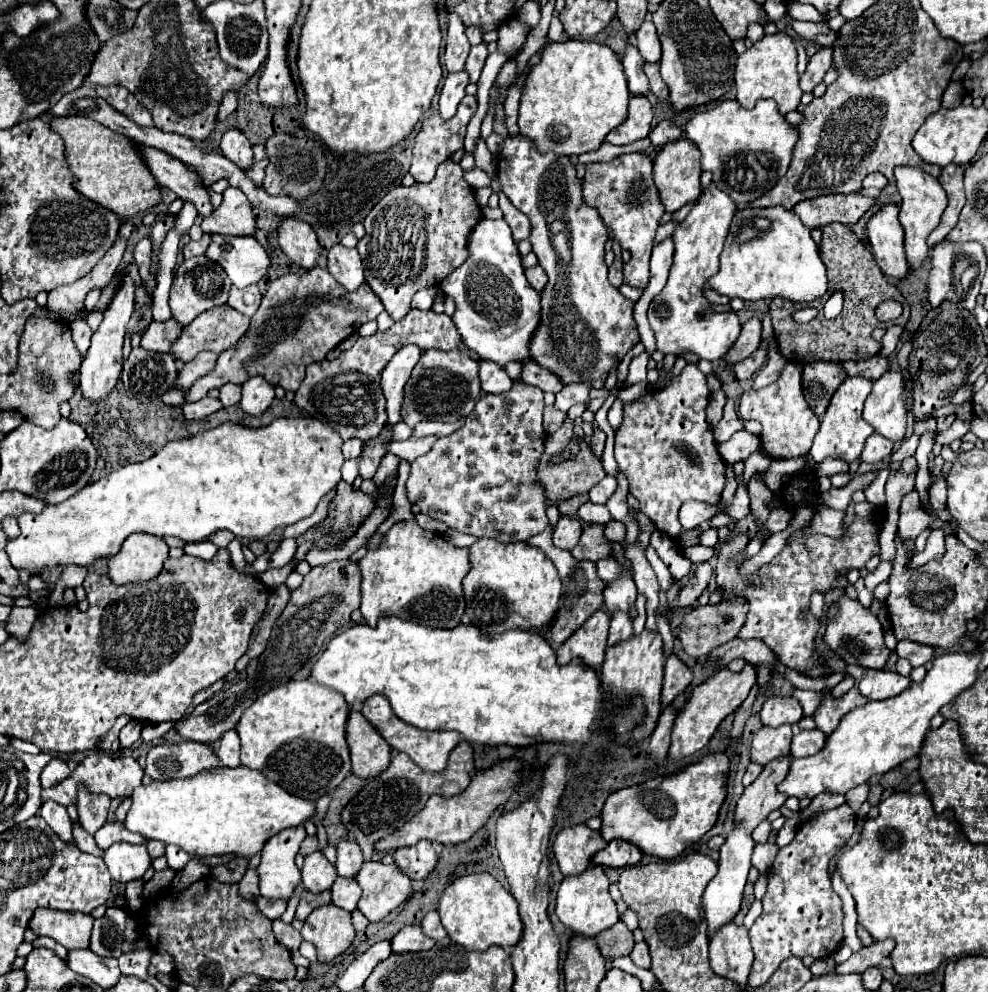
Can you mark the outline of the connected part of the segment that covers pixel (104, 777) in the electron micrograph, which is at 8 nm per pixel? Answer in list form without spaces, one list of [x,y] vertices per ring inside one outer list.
[[[94,752],[94,754],[86,756],[66,780],[56,784],[54,788],[42,790],[42,802],[54,800],[54,802],[58,802],[62,806],[76,804],[78,802],[78,788],[80,786],[84,786],[92,794],[106,794],[112,800],[114,798],[124,800],[124,798],[130,798],[132,790],[142,784],[142,776],[144,776],[144,770],[142,770],[142,766],[134,758],[110,758],[108,754]]]

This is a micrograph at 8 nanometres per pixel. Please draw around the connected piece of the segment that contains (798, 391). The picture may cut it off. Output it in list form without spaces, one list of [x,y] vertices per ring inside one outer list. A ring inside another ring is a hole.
[[[786,362],[780,378],[760,390],[746,390],[740,398],[738,414],[742,420],[758,420],[762,424],[762,452],[776,460],[790,460],[810,452],[812,440],[820,428],[818,416],[810,410],[802,394],[802,366]]]

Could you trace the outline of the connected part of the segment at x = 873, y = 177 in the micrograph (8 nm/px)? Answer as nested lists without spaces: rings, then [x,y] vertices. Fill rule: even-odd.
[[[874,172],[874,174],[868,174],[864,180],[862,180],[862,188],[870,188],[870,186],[876,186],[876,188],[884,188],[888,184],[886,176],[880,174],[880,172]]]

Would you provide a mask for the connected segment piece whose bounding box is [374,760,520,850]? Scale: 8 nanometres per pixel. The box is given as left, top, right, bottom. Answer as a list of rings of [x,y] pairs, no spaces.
[[[500,760],[492,768],[484,772],[476,772],[468,788],[452,798],[442,798],[442,796],[432,796],[426,806],[410,820],[406,822],[396,834],[386,836],[374,844],[376,850],[396,850],[402,846],[414,846],[418,840],[430,840],[430,842],[440,842],[440,844],[460,844],[466,842],[478,832],[486,820],[492,816],[492,812],[502,806],[514,788],[520,782],[520,762],[518,760]]]

